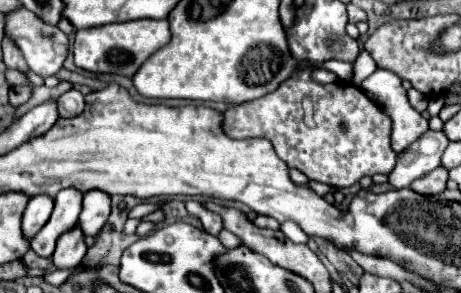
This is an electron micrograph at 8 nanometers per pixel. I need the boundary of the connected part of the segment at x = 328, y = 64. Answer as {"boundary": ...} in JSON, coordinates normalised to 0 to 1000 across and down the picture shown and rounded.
{"boundary":[[[707,205],[703,218],[690,218],[690,232],[716,239],[725,253],[733,253],[738,273],[759,273],[764,259],[764,218],[759,212],[738,212],[738,205]]]}

